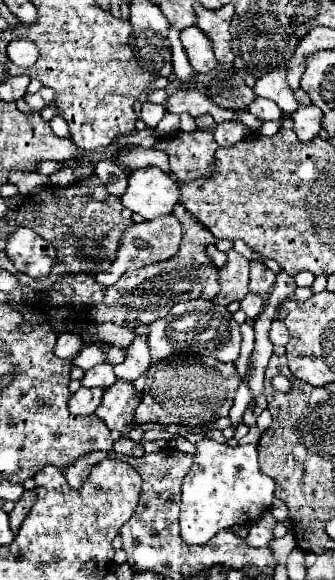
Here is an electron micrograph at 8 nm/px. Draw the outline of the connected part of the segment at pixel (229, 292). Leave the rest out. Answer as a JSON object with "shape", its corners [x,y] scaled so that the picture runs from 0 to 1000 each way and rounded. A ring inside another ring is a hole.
{"shape":[[[693,429],[681,436],[681,457],[657,464],[663,505],[639,514],[636,522],[675,529],[693,519],[722,519],[722,512],[740,505],[740,467],[740,450]]]}

